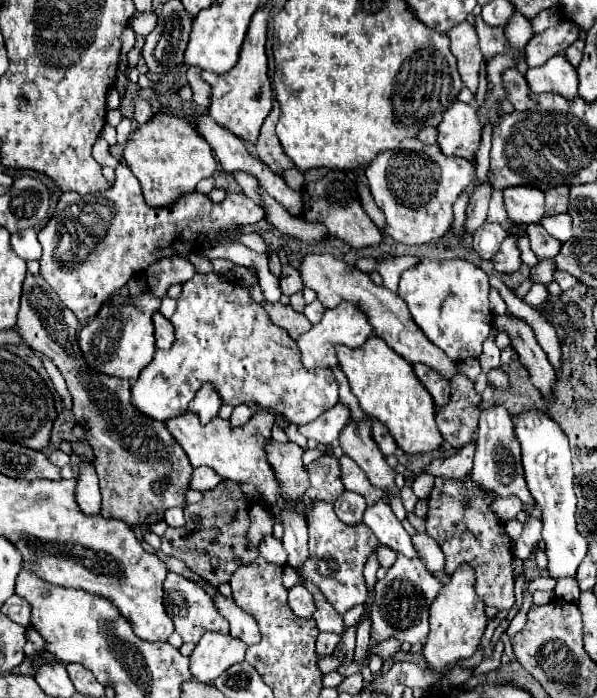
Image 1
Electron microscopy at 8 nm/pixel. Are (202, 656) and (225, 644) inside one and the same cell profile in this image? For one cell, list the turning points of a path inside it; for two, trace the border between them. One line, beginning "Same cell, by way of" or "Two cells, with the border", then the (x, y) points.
Same cell, by way of (213, 649)

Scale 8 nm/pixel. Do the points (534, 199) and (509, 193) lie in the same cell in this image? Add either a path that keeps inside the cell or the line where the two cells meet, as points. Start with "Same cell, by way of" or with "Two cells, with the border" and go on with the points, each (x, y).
Same cell, by way of (522, 198)

